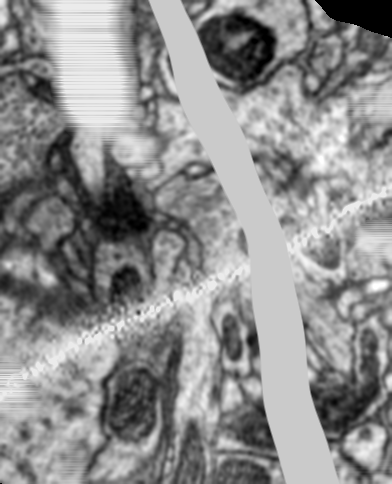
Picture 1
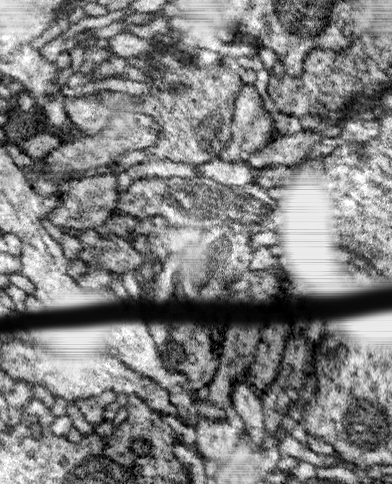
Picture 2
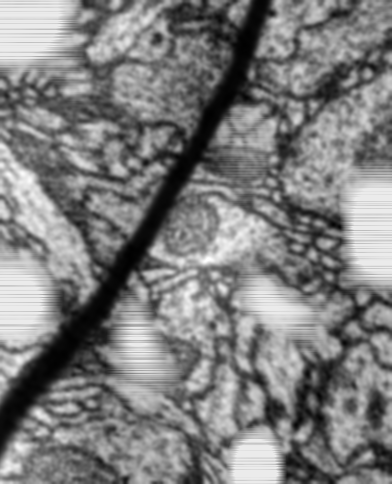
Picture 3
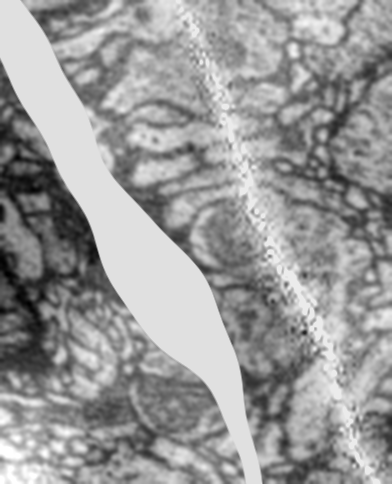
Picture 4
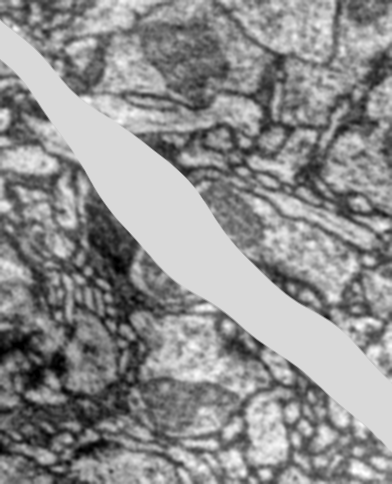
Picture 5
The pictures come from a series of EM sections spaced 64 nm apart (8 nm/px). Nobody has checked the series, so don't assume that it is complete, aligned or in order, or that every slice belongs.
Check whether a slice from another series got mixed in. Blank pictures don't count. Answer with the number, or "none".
1

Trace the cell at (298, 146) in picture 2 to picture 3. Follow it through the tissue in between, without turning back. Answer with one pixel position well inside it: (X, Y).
(244, 118)

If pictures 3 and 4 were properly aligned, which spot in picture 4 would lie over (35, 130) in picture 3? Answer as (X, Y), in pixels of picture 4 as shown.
(16, 142)

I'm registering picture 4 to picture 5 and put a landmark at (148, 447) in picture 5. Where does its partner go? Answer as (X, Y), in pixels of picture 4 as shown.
(154, 451)

